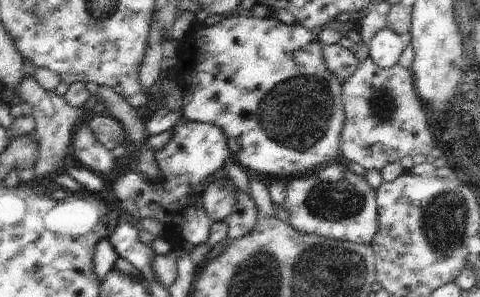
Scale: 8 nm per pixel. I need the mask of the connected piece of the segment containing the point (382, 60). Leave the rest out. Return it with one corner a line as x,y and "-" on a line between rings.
380,29
368,41
368,59
374,61
374,65
378,65
380,69
390,69
398,63
402,51
410,45
410,41
410,33
398,35
390,29

